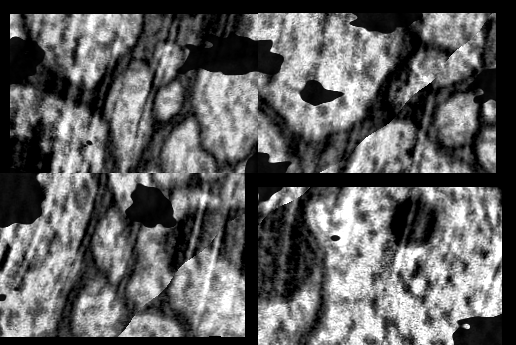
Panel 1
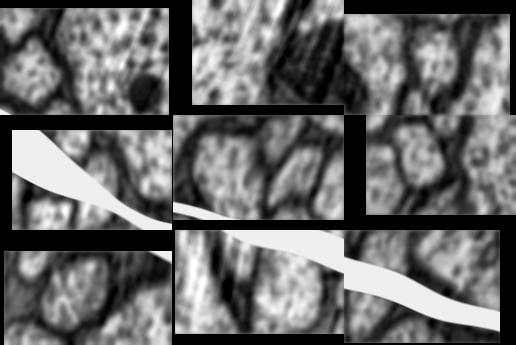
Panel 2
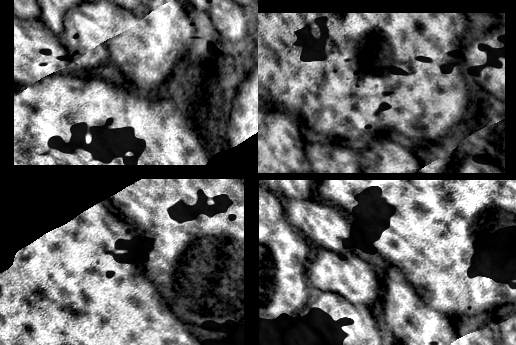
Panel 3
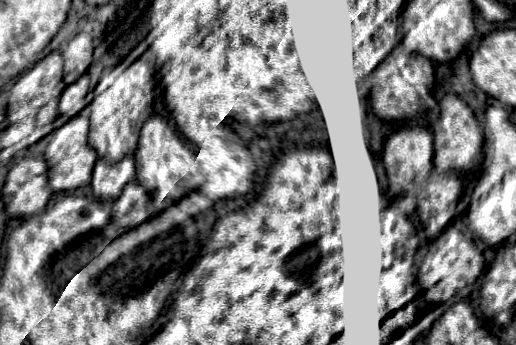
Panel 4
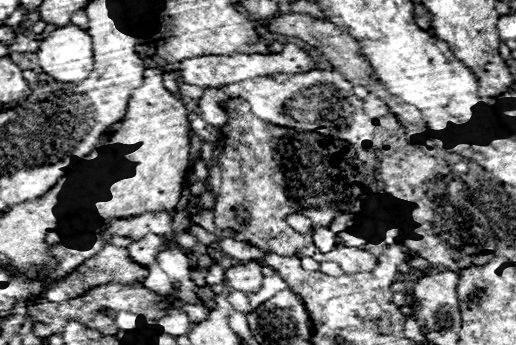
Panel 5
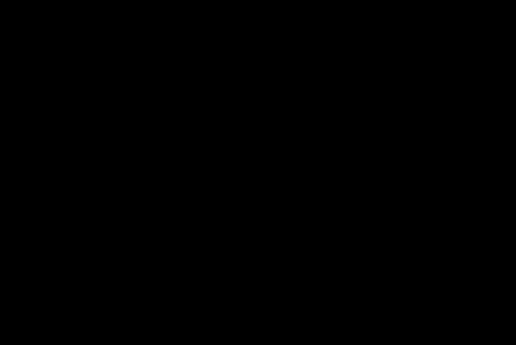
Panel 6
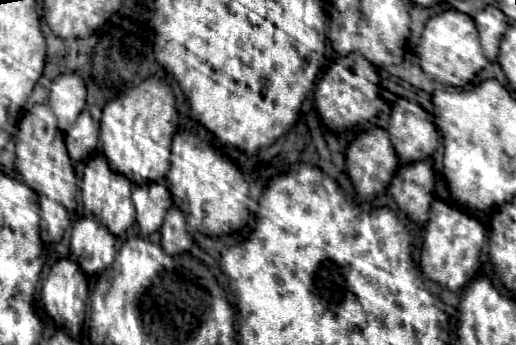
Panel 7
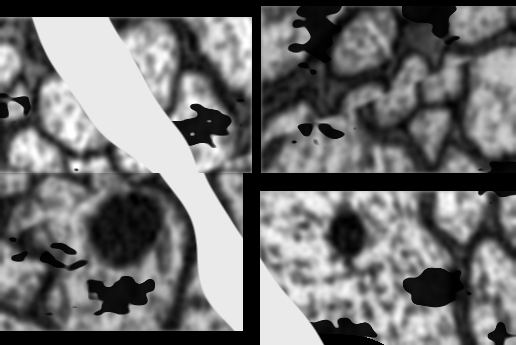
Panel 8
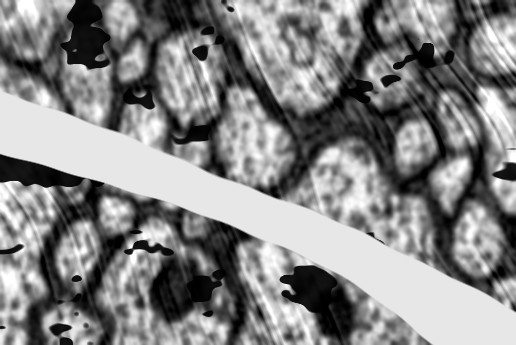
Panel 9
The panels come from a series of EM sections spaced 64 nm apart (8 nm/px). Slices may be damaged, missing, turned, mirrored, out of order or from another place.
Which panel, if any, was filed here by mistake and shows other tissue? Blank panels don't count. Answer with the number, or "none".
5

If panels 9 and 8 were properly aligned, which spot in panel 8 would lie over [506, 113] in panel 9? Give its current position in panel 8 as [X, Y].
[494, 69]

